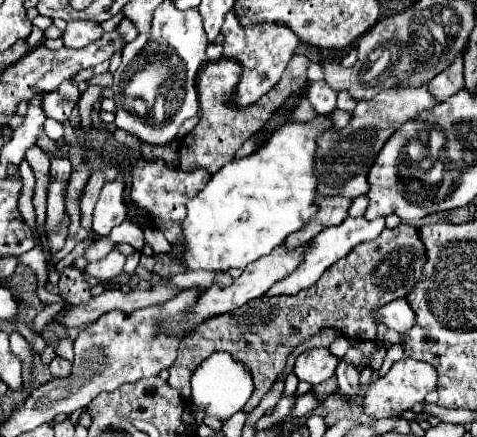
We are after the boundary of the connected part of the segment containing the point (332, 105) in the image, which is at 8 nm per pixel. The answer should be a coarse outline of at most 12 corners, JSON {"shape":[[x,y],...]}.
{"shape":[[310,81],[306,99],[318,113],[336,109],[336,91],[326,81]]}

